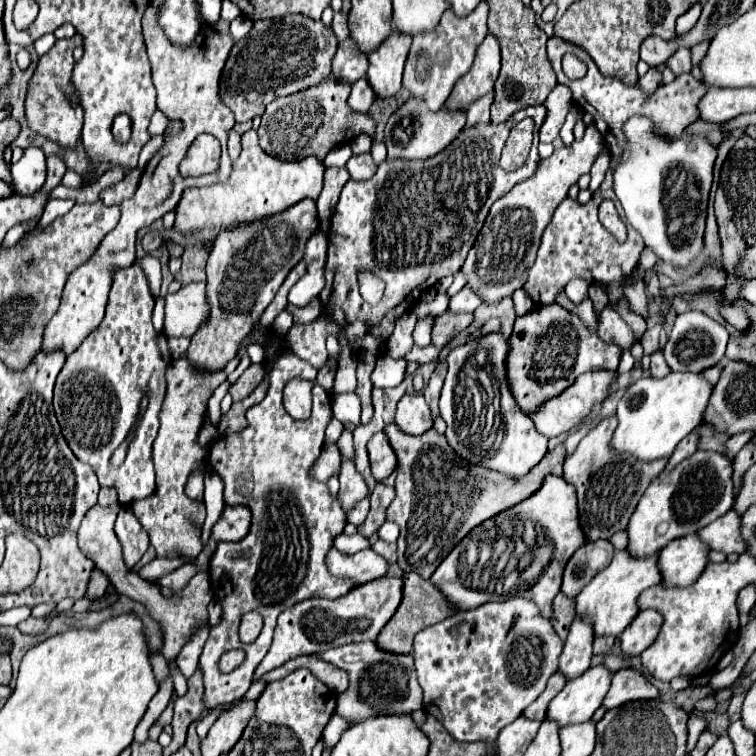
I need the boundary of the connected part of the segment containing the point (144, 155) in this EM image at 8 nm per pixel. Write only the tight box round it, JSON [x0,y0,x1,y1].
[138,133,168,167]

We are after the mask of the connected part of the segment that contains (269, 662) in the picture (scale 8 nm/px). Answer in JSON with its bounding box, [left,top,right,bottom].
[254,577,402,683]

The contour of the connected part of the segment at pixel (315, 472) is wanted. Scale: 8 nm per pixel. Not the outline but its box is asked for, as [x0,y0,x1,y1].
[310,445,342,483]

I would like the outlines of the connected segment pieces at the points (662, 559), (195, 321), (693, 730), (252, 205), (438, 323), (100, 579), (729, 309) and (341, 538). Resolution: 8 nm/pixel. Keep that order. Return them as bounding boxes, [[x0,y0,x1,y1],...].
[[658,535,708,587],[164,283,208,337],[688,717,706,751],[174,129,324,233],[432,313,472,349],[88,569,108,599],[722,303,748,331],[334,533,370,555]]

